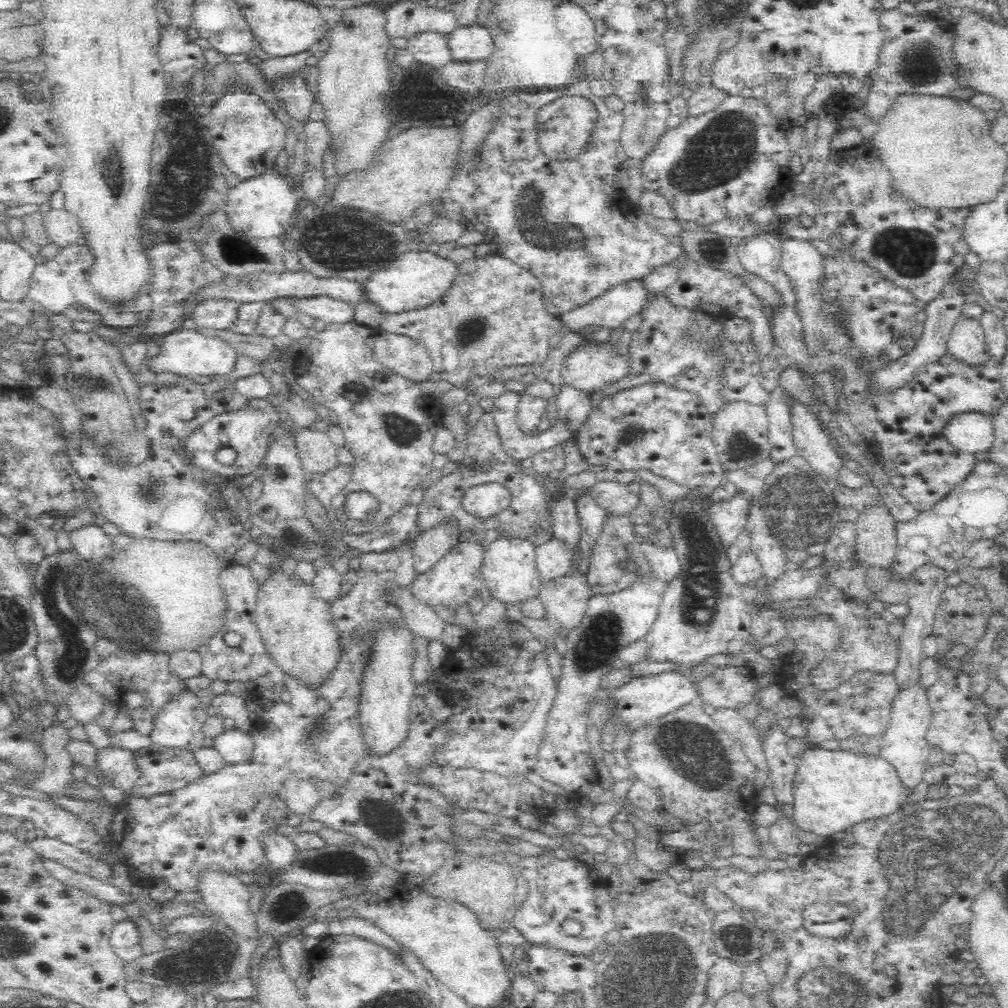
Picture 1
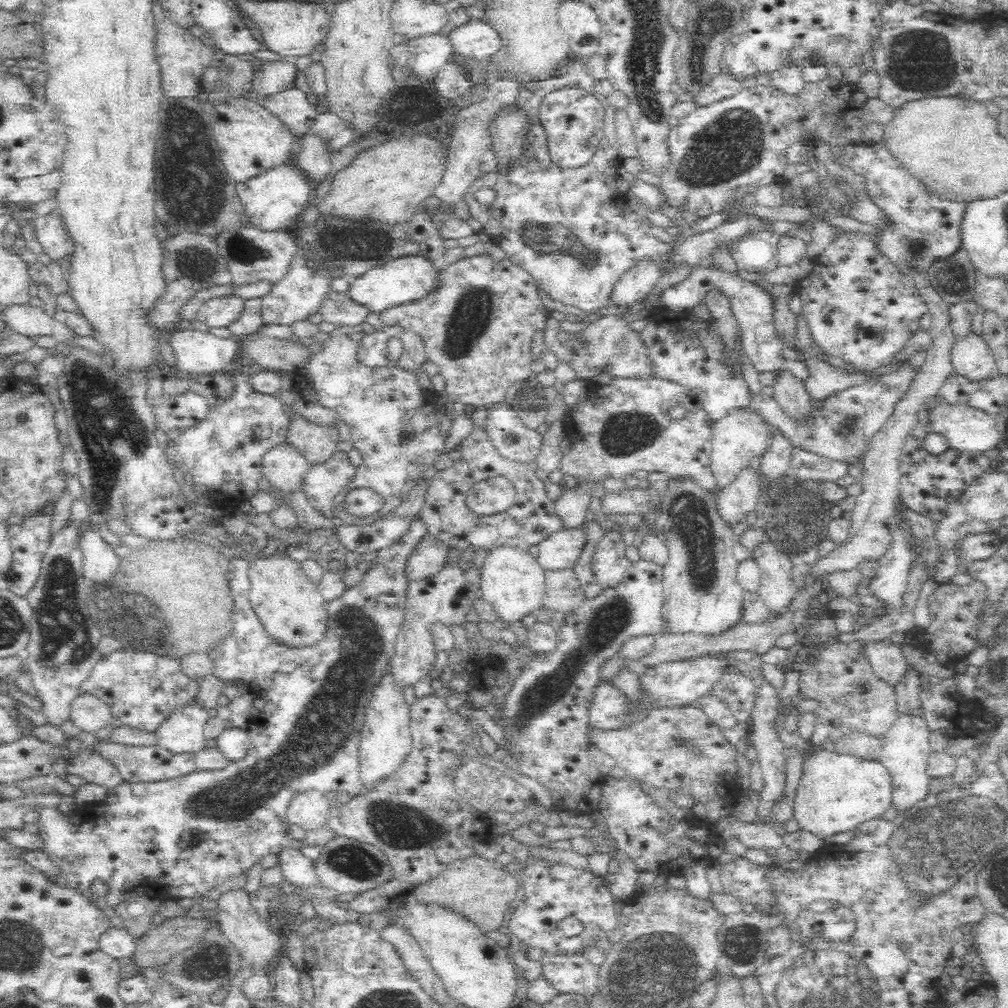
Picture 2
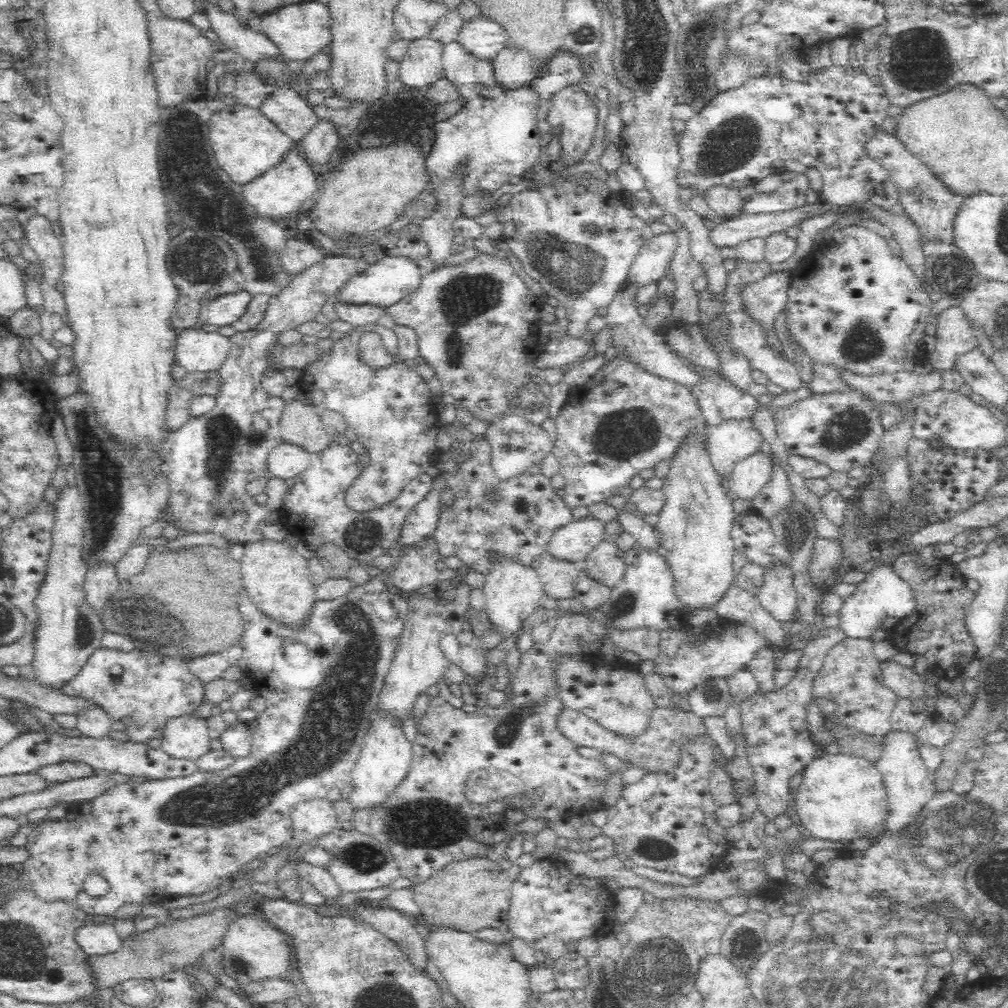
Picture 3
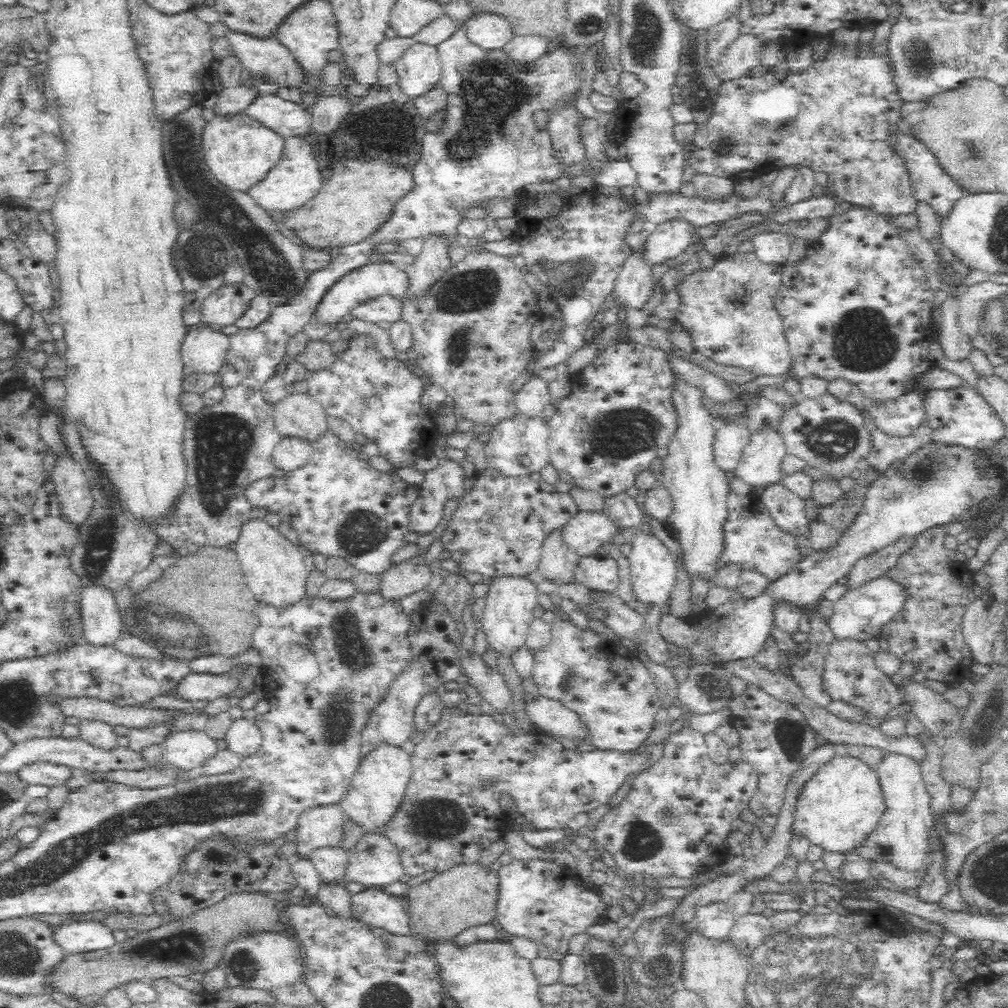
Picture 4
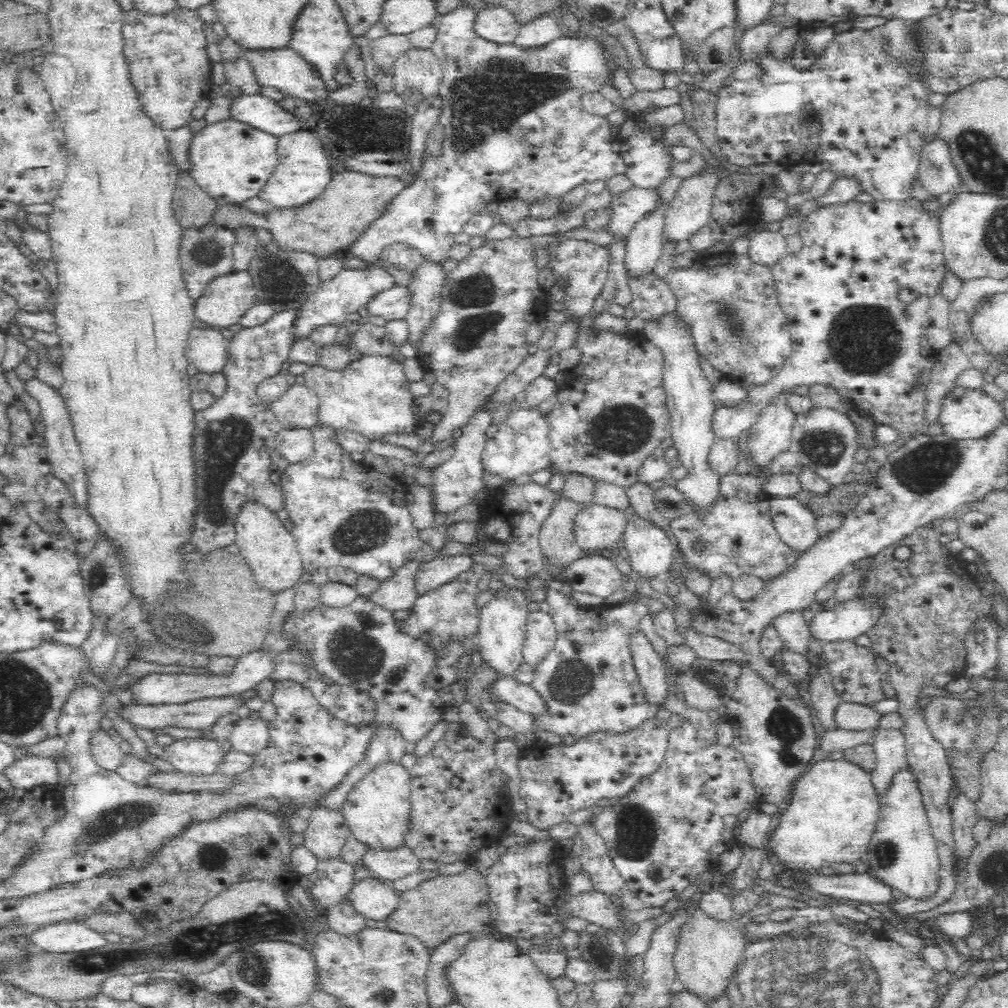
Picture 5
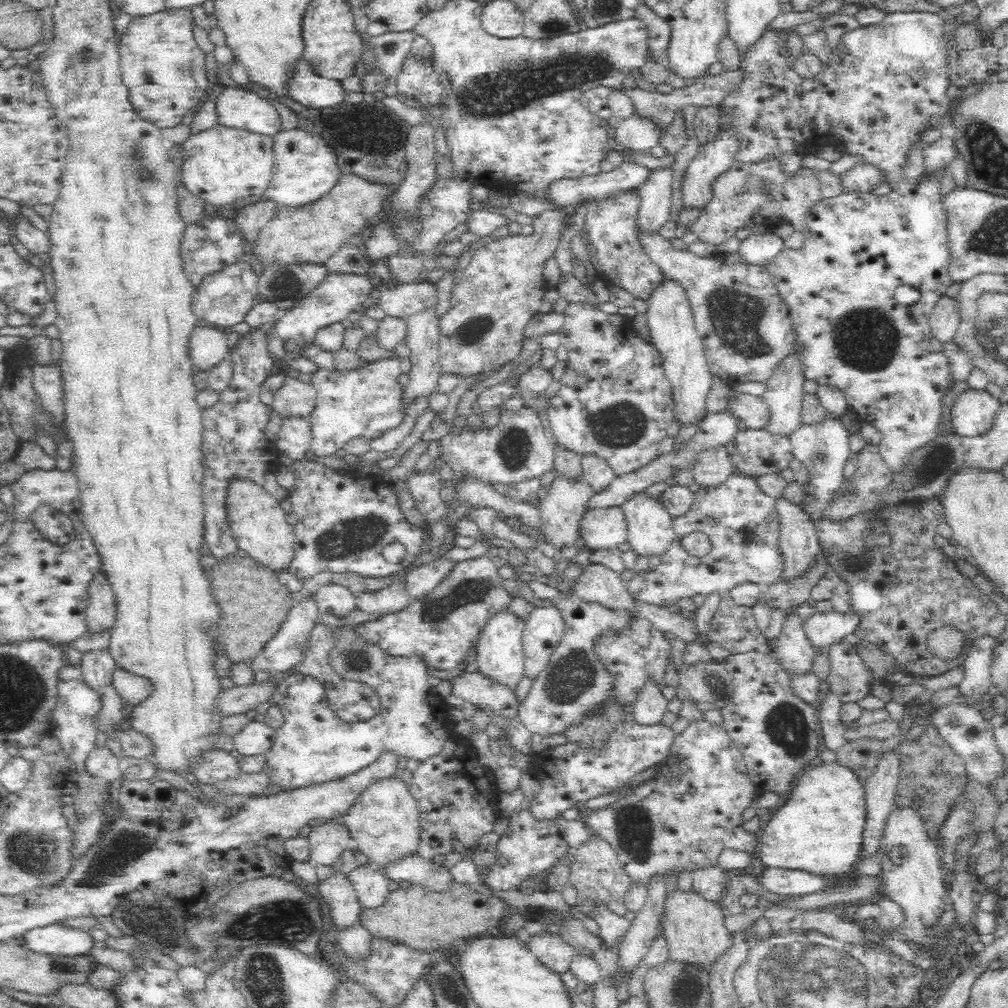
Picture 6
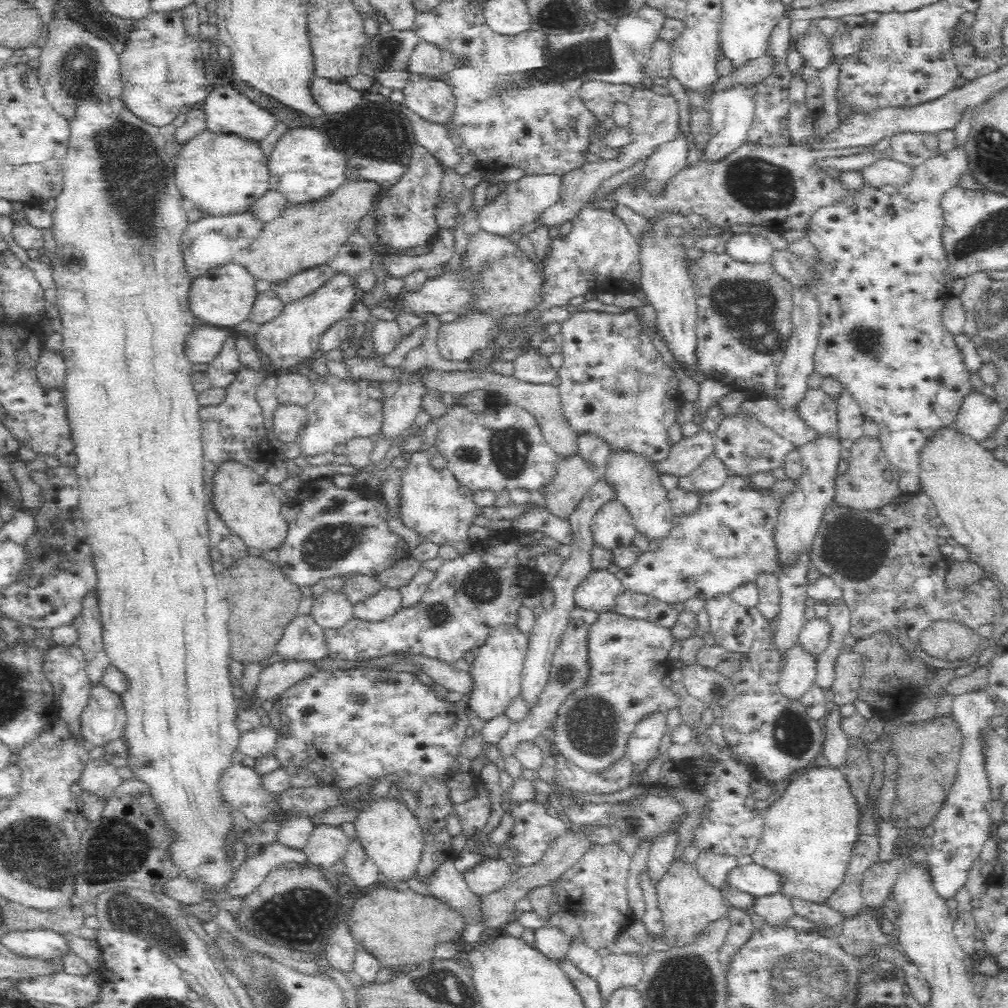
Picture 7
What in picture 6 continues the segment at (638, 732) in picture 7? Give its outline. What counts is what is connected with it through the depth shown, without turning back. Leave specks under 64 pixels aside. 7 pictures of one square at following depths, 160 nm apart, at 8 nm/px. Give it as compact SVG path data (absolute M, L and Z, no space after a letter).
M651 672L644 676L642 686L640 686L634 700L635 711L633 714L640 724L661 722L663 713L667 710L666 705L669 702L662 693L662 687L663 685L660 685L660 682Z

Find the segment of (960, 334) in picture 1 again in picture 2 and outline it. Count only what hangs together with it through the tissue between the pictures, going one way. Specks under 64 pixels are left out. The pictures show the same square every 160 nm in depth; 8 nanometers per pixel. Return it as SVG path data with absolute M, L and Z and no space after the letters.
M971 328L964 336L956 336L950 356L953 370L972 380L982 380L999 372L984 337L973 332Z

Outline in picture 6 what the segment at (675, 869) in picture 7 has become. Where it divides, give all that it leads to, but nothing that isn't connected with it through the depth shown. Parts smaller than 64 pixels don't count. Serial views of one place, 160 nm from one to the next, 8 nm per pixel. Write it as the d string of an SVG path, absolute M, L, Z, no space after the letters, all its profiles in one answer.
M675 891L668 895L661 920L661 930L670 948L669 961L680 966L690 966L694 972L710 976L714 964L734 948L736 932L728 930L725 925L725 915L725 909L720 903L710 904L694 892Z

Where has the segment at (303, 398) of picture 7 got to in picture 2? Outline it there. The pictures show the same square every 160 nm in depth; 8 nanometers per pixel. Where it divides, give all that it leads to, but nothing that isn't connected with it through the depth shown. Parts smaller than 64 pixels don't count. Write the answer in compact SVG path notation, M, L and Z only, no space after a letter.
M300 418L290 422L286 441L305 457L309 467L328 462L338 451L337 440L328 434L328 428Z

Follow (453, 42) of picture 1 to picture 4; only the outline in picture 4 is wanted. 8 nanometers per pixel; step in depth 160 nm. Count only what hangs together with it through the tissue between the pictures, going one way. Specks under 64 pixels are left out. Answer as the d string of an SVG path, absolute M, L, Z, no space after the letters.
M478 14L463 24L467 40L487 52L500 51L513 40L509 23L496 14Z

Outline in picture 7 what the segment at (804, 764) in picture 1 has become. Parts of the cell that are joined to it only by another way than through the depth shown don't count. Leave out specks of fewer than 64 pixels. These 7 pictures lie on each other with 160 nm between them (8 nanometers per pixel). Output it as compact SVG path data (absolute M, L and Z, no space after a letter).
M832 765L807 767L790 778L784 793L763 812L763 835L753 855L753 862L785 876L783 894L793 894L812 902L825 902L844 880L846 864L857 841L861 816L862 806L858 804L843 768Z

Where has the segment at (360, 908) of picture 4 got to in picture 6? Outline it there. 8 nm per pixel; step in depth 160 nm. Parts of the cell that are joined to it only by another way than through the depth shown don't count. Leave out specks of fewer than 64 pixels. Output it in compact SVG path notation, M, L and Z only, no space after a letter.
M371 862L355 868L347 877L354 885L360 908L374 910L386 904L393 884L384 876L381 864Z

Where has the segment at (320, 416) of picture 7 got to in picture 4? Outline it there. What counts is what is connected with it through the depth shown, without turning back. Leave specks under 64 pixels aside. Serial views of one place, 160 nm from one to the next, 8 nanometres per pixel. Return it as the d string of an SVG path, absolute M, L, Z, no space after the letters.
M354 334L348 340L348 348L336 354L332 364L316 371L307 371L305 380L308 395L322 406L327 415L343 418L351 424L354 434L363 434L369 442L377 444L379 456L392 466L392 472L396 476L399 476L400 470L416 471L416 462L420 458L428 458L434 454L434 444L441 435L436 430L437 418L422 407L420 396L424 394L426 386L403 361L381 356L371 334Z

